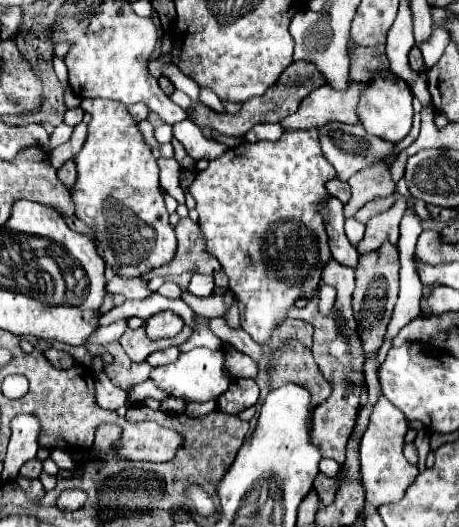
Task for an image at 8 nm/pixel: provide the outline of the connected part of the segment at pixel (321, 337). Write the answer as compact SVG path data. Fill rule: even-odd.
M330 259L326 267L322 269L322 283L334 285L338 289L338 297L336 297L330 317L322 317L318 313L316 299L312 299L304 309L290 309L288 317L298 317L314 325L312 353L314 353L314 359L324 379L332 385L332 395L322 405L318 405L318 409L314 411L314 425L312 425L310 441L312 445L320 449L322 457L342 463L344 453L346 453L346 443L354 429L354 417L358 413L358 397L362 393L362 377L364 377L364 371L362 371L364 357L362 357L362 347L360 347L362 343L358 341L358 329L352 317L352 305L350 305L352 291L354 291L354 269L338 263L336 259Z

